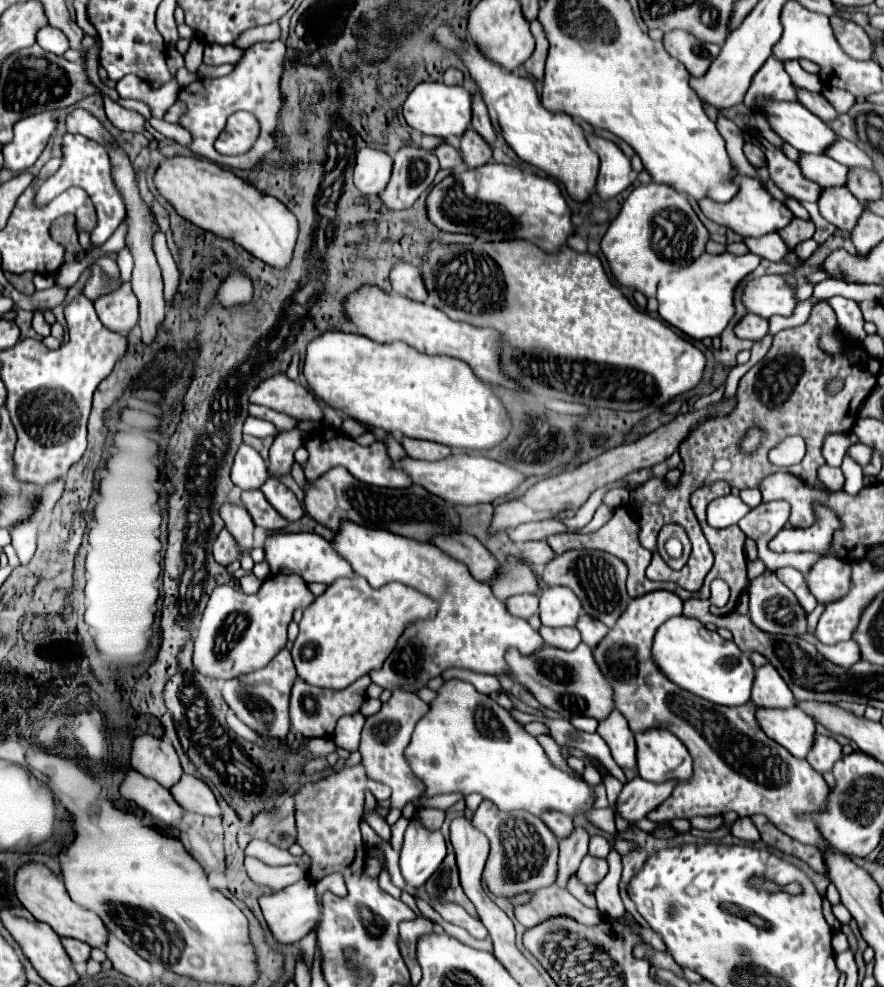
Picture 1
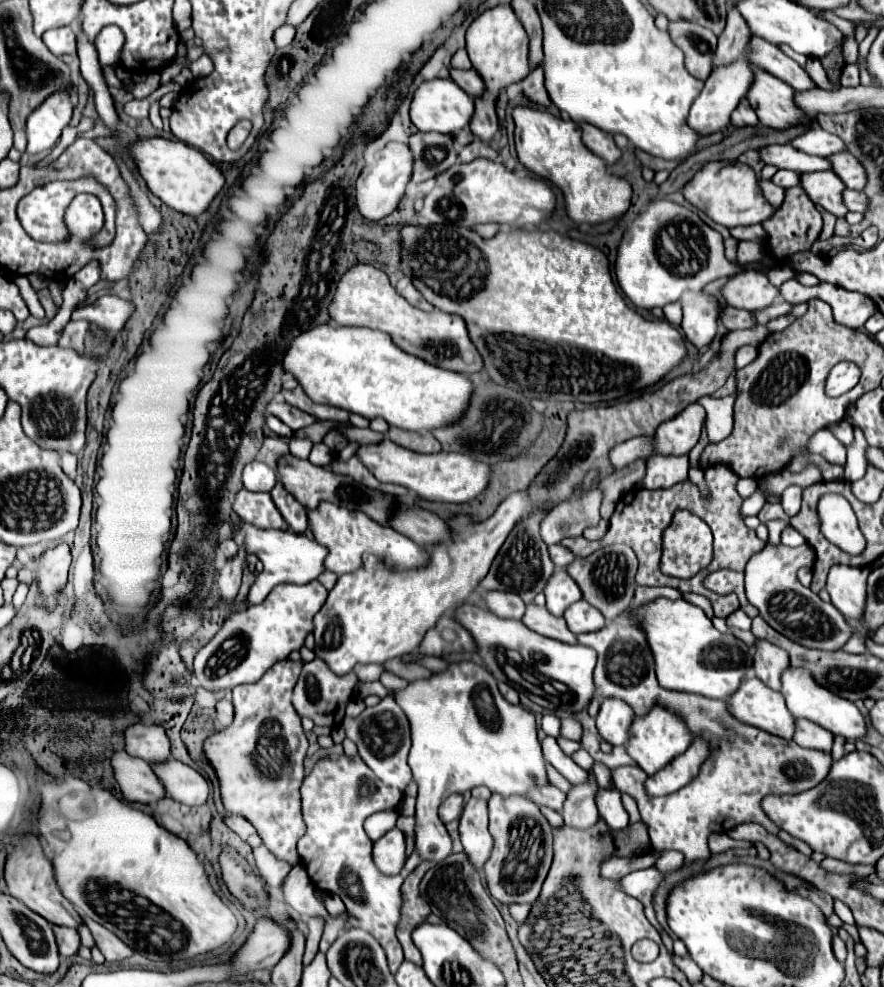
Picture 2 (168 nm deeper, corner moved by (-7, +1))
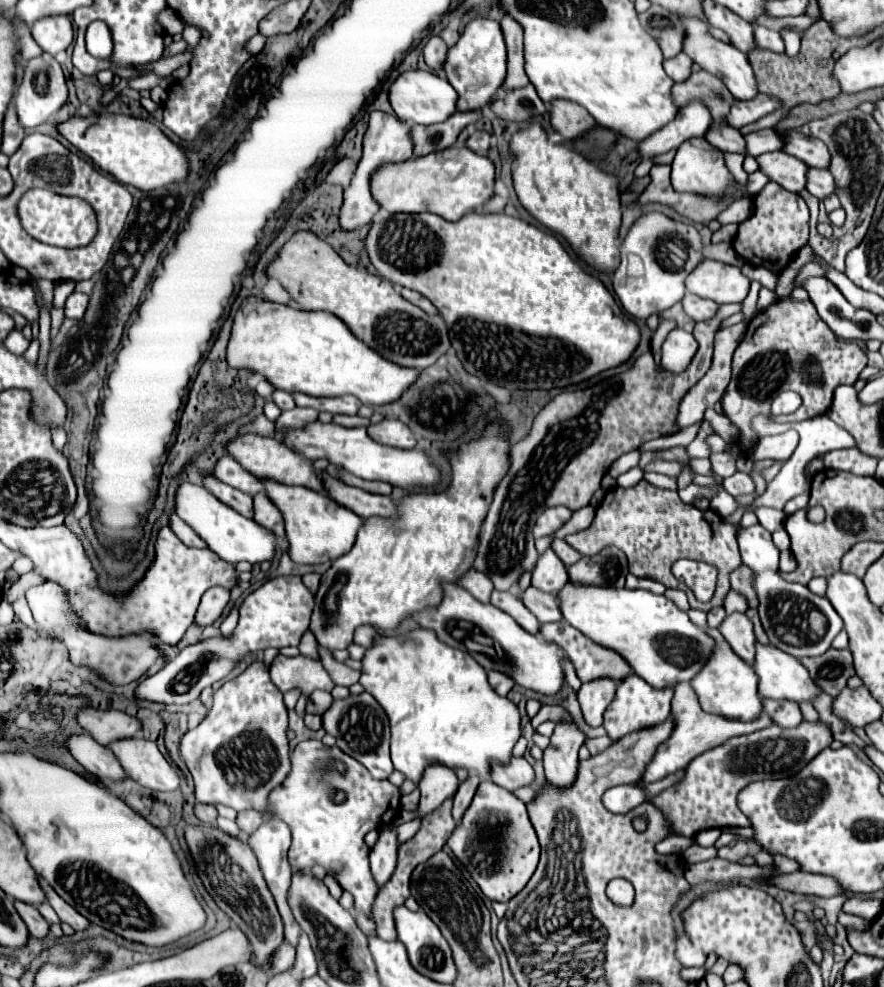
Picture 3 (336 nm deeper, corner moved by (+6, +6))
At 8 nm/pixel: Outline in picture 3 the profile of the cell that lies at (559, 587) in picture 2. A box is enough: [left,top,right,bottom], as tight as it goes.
[531,548,569,592]

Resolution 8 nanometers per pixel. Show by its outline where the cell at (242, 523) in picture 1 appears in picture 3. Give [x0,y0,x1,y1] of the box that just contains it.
[195,586,229,626]

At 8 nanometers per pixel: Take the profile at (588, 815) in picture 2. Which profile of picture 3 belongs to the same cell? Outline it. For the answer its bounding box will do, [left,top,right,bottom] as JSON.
[545,724,585,788]

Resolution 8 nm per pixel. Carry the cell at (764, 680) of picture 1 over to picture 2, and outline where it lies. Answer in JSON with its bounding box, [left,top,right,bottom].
[754,639,788,691]

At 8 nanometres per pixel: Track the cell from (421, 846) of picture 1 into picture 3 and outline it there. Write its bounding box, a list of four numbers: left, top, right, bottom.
[361,630,521,786]

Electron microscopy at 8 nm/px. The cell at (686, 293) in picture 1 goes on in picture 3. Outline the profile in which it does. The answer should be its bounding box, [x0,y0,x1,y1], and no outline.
[661,328,697,372]

